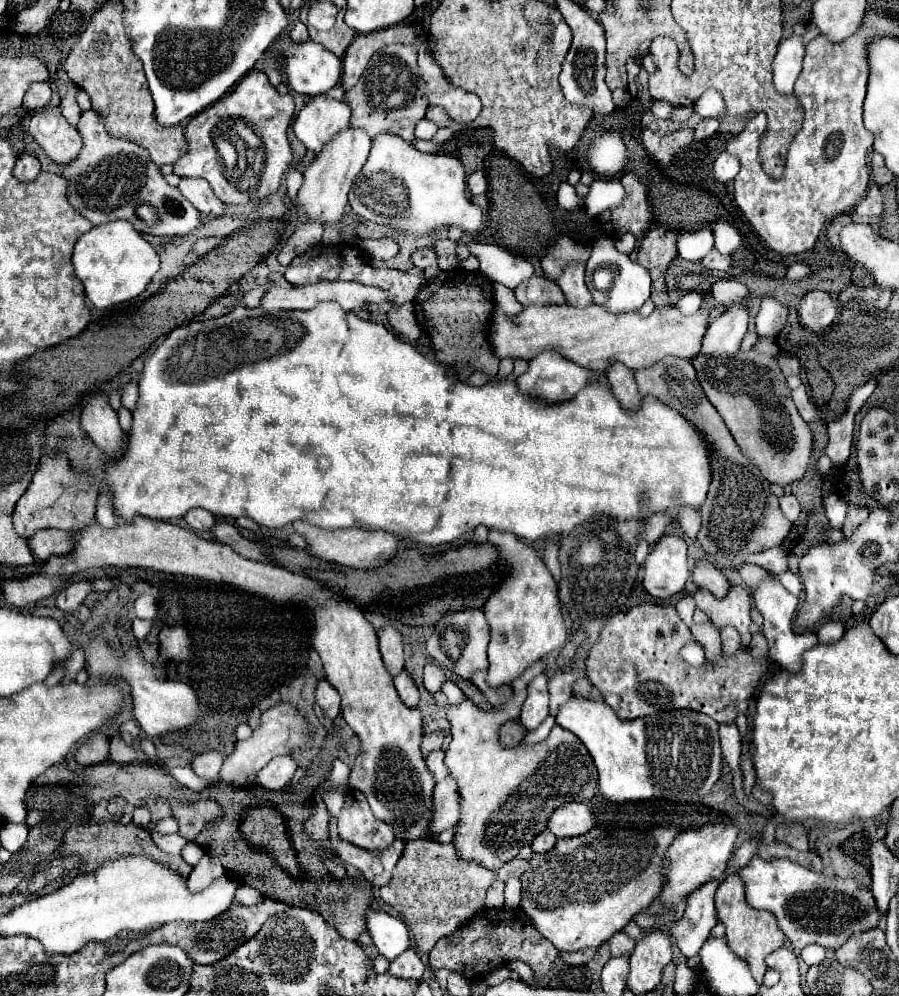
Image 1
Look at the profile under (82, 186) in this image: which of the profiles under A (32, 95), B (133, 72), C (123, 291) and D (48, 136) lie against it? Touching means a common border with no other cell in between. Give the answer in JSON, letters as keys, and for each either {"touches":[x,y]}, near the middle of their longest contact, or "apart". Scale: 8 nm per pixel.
{"A":"apart","B":{"touches":[124,137]},"C":{"touches":[121,219]},"D":{"touches":[81,146]}}

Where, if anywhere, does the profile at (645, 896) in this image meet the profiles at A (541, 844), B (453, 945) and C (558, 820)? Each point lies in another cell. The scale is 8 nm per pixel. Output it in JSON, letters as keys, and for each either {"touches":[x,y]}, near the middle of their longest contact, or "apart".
{"A":{"touches":[548,849]},"B":{"touches":[538,931]},"C":{"touches":[575,836]}}

